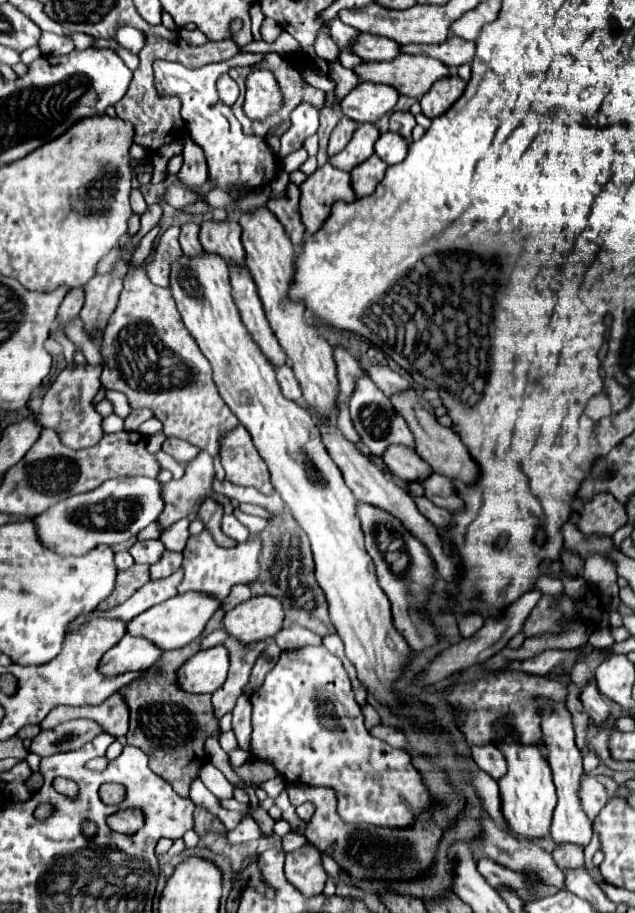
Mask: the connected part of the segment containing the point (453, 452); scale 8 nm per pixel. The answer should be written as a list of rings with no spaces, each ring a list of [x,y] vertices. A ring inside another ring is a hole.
[[[407,388],[403,392],[393,394],[391,402],[393,402],[395,412],[401,414],[405,418],[407,426],[411,428],[411,432],[415,436],[415,450],[417,450],[417,454],[433,468],[433,472],[441,472],[441,474],[449,476],[451,480],[453,478],[459,478],[459,480],[465,480],[465,482],[475,482],[477,480],[479,468],[471,460],[471,456],[469,456],[465,444],[461,442],[461,438],[451,428],[445,428],[445,426],[437,424],[435,416],[419,402],[415,388]]]

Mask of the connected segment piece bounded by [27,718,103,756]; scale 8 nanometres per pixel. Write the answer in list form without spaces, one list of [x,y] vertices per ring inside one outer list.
[[[79,718],[71,722],[63,722],[53,730],[41,730],[29,744],[29,752],[35,752],[37,756],[49,756],[57,752],[69,752],[77,750],[89,740],[93,740],[99,732],[103,732],[97,724],[91,720]]]

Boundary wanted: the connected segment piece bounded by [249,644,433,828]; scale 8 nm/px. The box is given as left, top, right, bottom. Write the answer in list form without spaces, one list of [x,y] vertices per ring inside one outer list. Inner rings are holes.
[[[323,644],[283,650],[275,668],[265,676],[263,686],[249,698],[251,702],[251,752],[275,766],[287,782],[301,782],[309,786],[331,786],[337,790],[337,812],[343,820],[357,824],[373,824],[383,828],[403,828],[413,824],[417,816],[433,806],[419,772],[411,766],[407,752],[391,748],[389,744],[373,738],[365,724],[361,706],[353,698],[351,680],[337,656]]]

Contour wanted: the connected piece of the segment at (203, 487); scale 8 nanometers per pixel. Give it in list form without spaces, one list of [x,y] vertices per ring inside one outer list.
[[[199,452],[199,456],[185,466],[185,476],[181,480],[161,484],[161,498],[165,502],[165,508],[157,518],[161,532],[181,518],[191,518],[199,512],[201,500],[211,494],[213,478],[213,458],[207,452]]]

